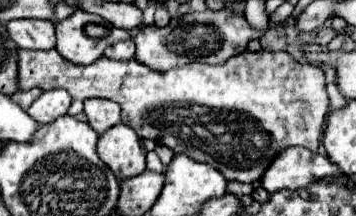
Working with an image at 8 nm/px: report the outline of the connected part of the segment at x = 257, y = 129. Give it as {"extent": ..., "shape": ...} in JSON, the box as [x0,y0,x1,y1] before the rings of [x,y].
{"extent":[19,49,329,185],"shape":[[[55,49],[51,51],[19,51],[19,89],[39,87],[65,89],[73,99],[85,101],[89,97],[111,99],[121,105],[123,123],[135,129],[141,139],[151,139],[159,145],[171,147],[175,153],[189,155],[201,163],[213,165],[227,181],[241,181],[257,185],[267,165],[285,147],[301,145],[317,151],[321,141],[321,127],[329,109],[329,99],[325,91],[325,75],[319,67],[301,65],[287,53],[279,51],[245,51],[231,57],[225,65],[203,65],[191,63],[179,69],[155,71],[147,65],[129,59],[115,61],[109,57],[99,57],[91,65],[67,63]]]}

